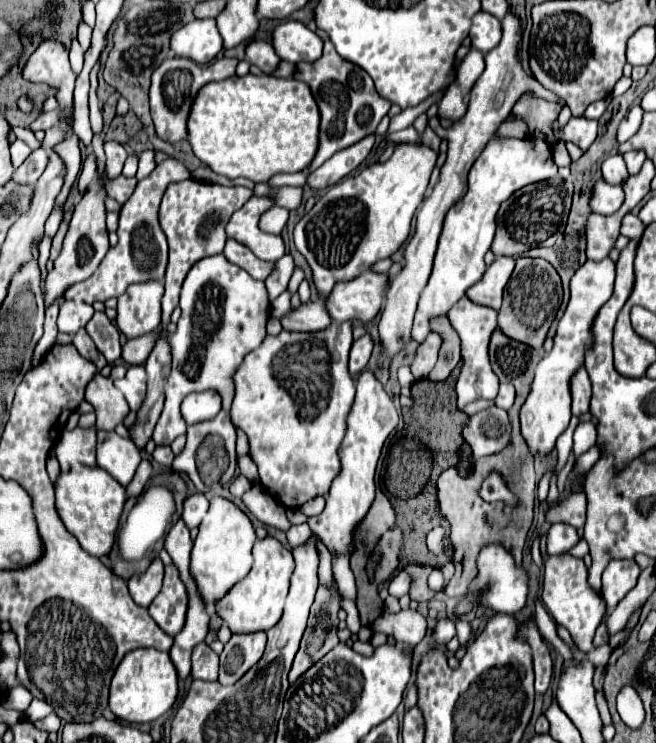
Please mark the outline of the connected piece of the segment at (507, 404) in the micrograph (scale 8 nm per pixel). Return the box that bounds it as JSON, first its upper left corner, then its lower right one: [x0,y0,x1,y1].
[494,383,516,409]

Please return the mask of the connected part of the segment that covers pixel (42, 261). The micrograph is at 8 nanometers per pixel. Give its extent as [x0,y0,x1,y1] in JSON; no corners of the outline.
[38,235,52,291]

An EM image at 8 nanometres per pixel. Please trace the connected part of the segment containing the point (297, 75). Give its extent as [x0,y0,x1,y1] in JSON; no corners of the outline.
[294,29,390,173]

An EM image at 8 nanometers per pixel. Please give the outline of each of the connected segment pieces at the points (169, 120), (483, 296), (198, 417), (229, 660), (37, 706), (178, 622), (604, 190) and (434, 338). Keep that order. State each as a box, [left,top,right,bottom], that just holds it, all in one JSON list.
[[150,57,238,141],[468,257,514,311],[182,391,220,425],[218,633,266,685],[24,699,52,723],[148,563,188,637],[590,179,622,215],[410,333,440,379]]

